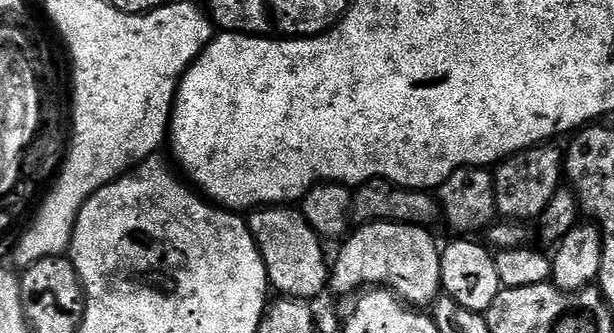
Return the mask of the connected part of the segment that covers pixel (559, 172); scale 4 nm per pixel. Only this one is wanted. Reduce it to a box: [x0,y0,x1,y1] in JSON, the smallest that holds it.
[494,144,564,220]

